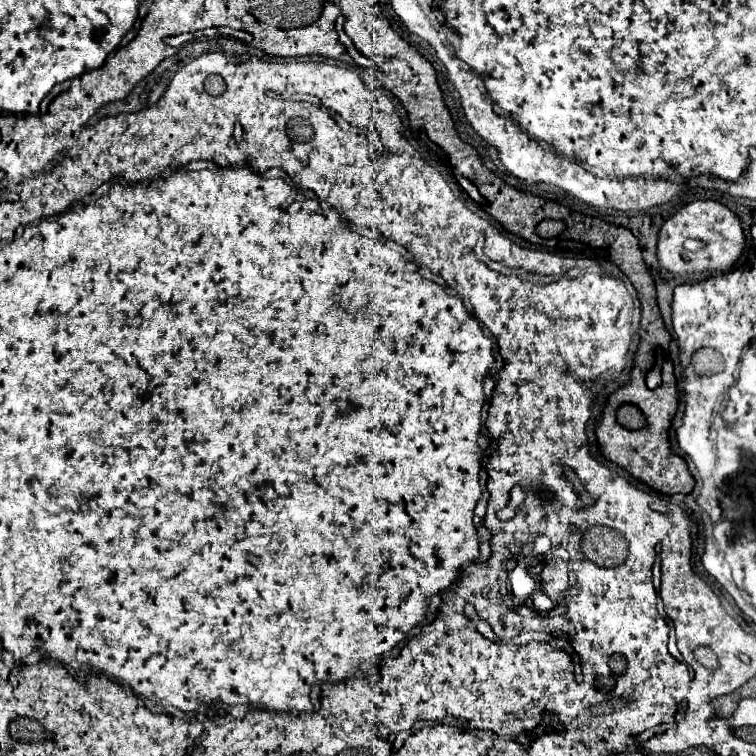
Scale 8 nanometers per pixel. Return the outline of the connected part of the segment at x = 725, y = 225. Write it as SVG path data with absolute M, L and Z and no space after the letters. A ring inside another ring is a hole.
M696 200L684 206L678 214L664 222L658 236L658 262L672 274L700 274L700 272L730 272L746 248L746 236L740 218L716 200ZM686 238L700 238L708 244L704 252L688 252L682 244Z

